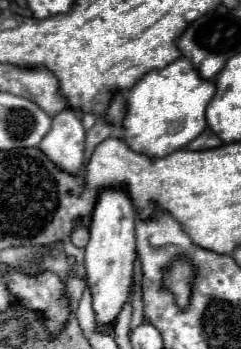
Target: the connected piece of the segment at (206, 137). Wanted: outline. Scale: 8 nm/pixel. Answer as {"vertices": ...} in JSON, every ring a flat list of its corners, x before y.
{"vertices":[[205,129,199,137,195,137,187,149,191,151,201,151,201,149,213,149,213,147,219,147,221,145,221,139,211,131,211,129]]}

